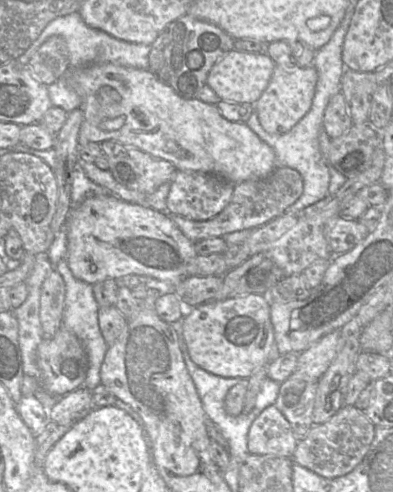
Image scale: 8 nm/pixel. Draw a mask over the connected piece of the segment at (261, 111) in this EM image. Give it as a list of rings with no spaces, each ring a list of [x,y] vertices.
[[[275,65],[269,84],[253,104],[258,120],[269,134],[282,135],[290,131],[309,111],[315,95],[318,74],[313,65],[286,71]]]

